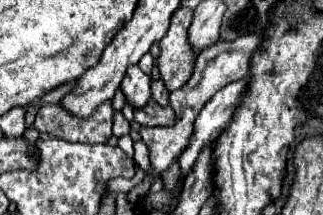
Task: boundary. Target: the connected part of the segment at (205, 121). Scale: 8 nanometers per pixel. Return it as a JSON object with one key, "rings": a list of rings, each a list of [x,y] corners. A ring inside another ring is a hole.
{"rings":[[[246,79],[234,81],[230,85],[226,85],[224,89],[220,89],[208,103],[206,109],[200,111],[196,123],[194,123],[194,133],[190,137],[188,147],[180,153],[180,157],[176,159],[180,165],[180,181],[178,181],[178,189],[182,185],[182,181],[186,179],[186,175],[190,173],[190,169],[194,167],[198,155],[202,153],[202,149],[212,147],[216,143],[216,139],[220,137],[220,133],[224,131],[224,127],[230,123],[234,109],[240,103],[240,95],[246,89]]]}

